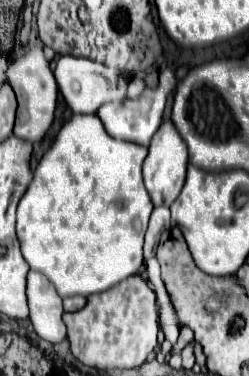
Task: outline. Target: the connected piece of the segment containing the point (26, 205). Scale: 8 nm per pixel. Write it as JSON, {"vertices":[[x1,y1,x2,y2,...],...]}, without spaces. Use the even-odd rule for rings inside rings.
{"vertices":[[76,114,58,132,52,148,34,170,34,180,18,204,18,240,22,256,32,270,52,280,58,294,90,296,104,292,136,274,144,262,142,244,152,212,150,196,142,182,146,148,108,136,96,114]]}

